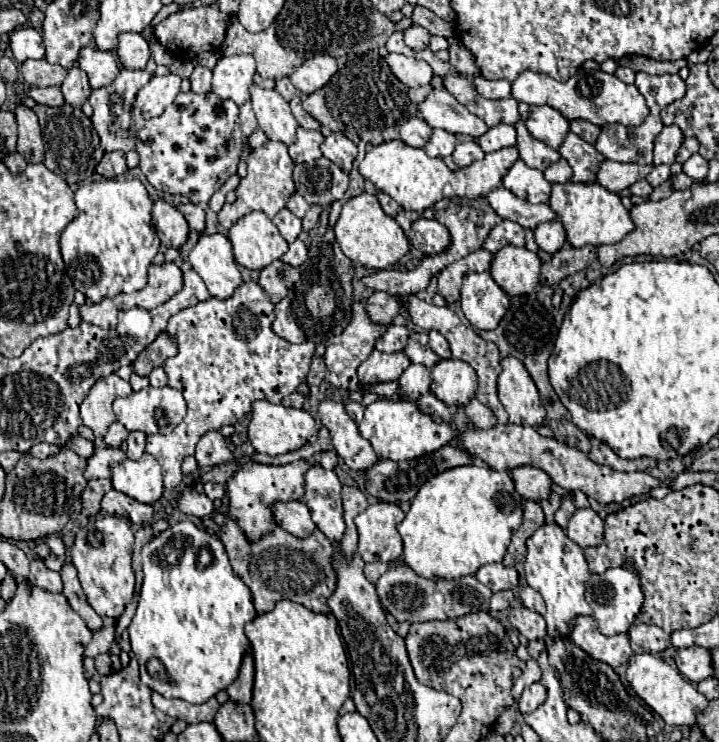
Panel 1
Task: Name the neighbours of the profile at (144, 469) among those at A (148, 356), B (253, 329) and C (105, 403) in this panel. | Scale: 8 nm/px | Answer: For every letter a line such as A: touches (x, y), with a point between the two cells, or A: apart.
A: apart
B: touches (159, 465)
C: apart

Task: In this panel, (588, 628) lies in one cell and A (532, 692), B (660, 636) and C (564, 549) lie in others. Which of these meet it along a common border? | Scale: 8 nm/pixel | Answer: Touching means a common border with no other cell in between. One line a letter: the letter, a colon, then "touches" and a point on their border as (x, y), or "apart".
A: apart
B: touches (630, 641)
C: touches (573, 618)

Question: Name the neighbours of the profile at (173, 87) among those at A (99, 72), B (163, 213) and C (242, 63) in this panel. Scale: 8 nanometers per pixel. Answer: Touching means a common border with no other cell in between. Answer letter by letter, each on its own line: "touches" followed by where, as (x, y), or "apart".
A: apart
B: apart
C: apart

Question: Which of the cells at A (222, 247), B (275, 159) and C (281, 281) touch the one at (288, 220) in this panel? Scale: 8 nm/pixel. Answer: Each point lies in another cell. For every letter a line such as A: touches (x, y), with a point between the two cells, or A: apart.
A: apart
B: touches (278, 211)
C: apart

